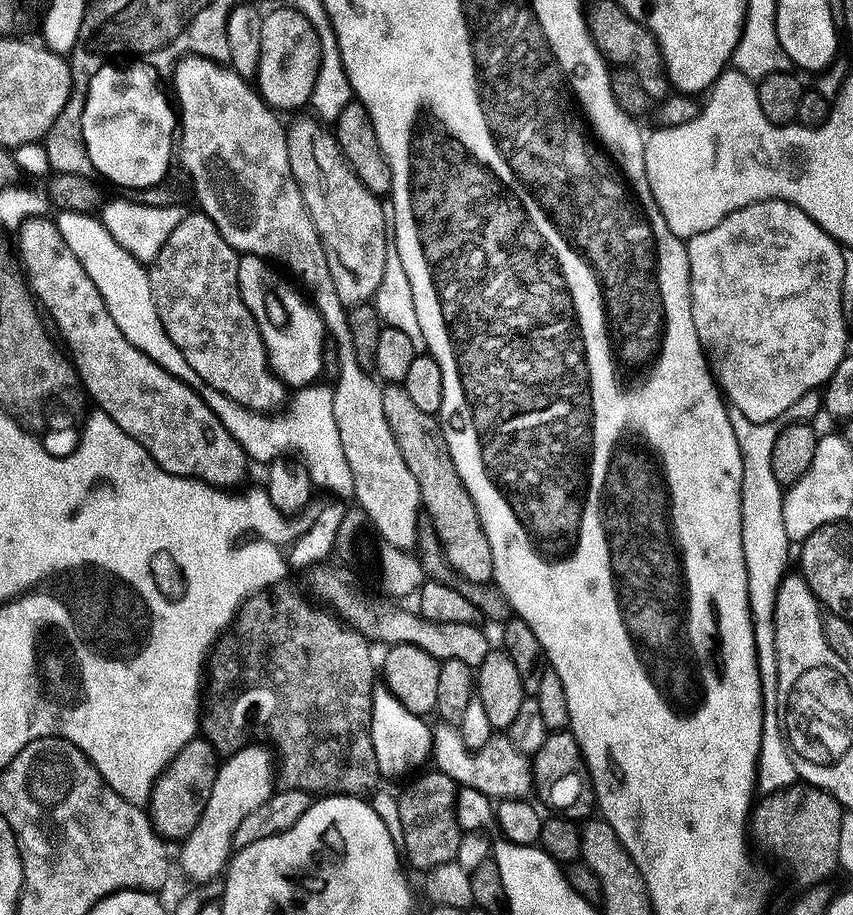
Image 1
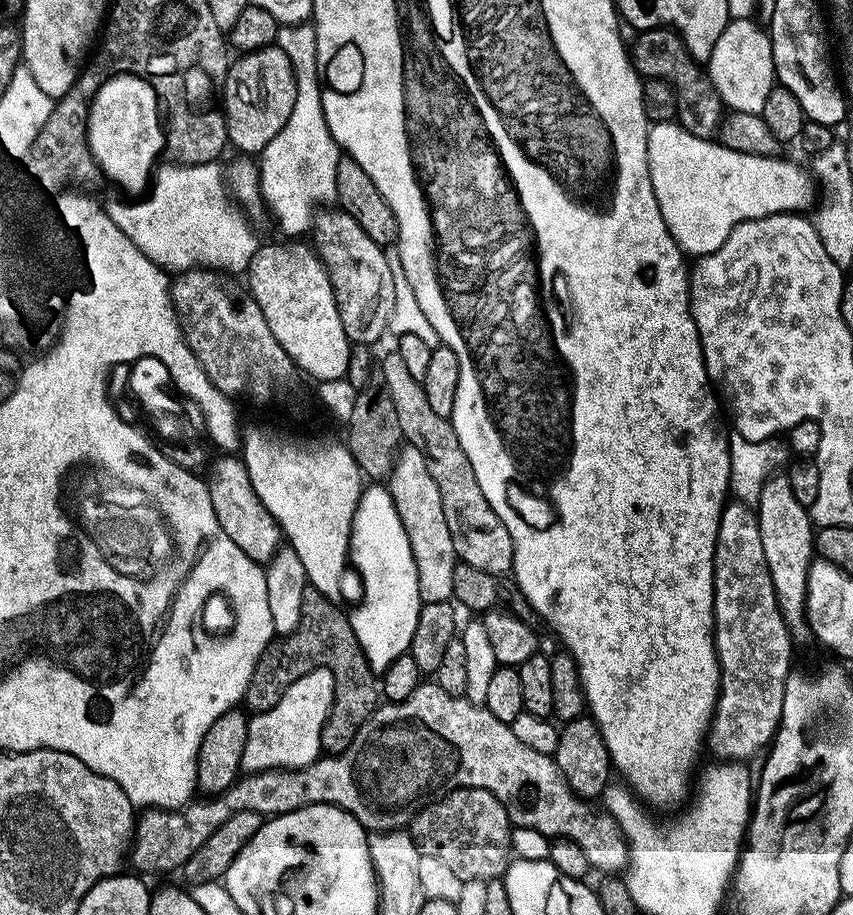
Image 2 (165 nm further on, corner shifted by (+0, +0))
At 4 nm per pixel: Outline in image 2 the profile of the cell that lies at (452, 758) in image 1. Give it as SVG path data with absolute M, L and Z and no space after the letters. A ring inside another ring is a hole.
M424 682L415 694L406 698L406 702L385 703L376 709L354 738L353 744L340 755L329 755L305 768L245 775L232 785L229 792L212 803L216 804L216 808L212 804L192 802L183 810L145 811L134 829L130 864L132 860L137 873L176 872L179 868L181 871L190 857L212 837L218 824L216 812L220 818L234 812L257 812L259 816L275 818L314 804L328 804L332 808L349 812L369 833L392 833L411 825L413 817L419 815L434 797L459 788L484 789L496 795L507 808L509 818L517 829L537 831L552 842L559 839L573 840L582 846L582 850L586 850L586 858L590 858L593 869L600 871L601 868L604 871L601 873L611 873L608 872L611 868L629 863L628 844L620 846L618 840L614 840L617 834L598 822L598 810L588 805L591 803L568 785L553 757L527 748L514 734L512 725L500 722L486 707L472 705L462 696L446 694L446 690L442 690L435 682Z

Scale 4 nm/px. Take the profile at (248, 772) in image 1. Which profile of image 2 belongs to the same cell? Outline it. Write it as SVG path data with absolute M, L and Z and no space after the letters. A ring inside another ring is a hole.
M328 668L306 674L269 712L261 712L249 723L243 771L248 774L269 770L295 770L315 764L325 751L323 730L336 702L336 679Z

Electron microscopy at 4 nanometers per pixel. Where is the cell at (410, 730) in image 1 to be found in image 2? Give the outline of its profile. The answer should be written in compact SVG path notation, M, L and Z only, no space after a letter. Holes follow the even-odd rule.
M364 504L360 508L360 513L356 516L356 528L354 524L354 535L352 536L351 551L354 553L354 564L360 567L360 572L364 575L364 605L355 613L351 613L350 619L352 622L352 629L354 634L358 638L358 642L362 646L362 650L366 654L368 659L368 665L372 667L373 672L377 674L383 674L387 672L388 667L394 663L398 658L409 655L412 650L412 643L414 642L414 634L418 634L418 622L420 621L420 615L424 609L424 599L420 593L420 575L418 574L418 566L416 565L416 559L414 558L414 550L412 549L412 542L404 535L403 531L399 527L387 528L384 524L379 524L378 521L372 517L372 508L368 504Z

